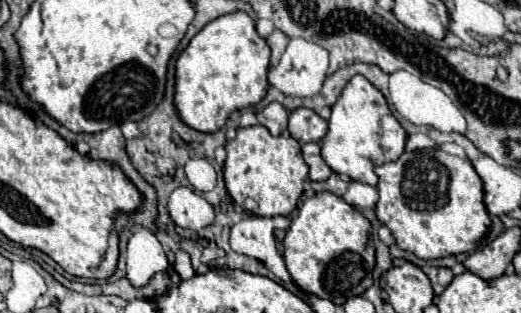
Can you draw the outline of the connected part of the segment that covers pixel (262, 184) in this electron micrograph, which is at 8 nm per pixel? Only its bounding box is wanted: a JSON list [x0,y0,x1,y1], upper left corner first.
[223,125,309,217]

